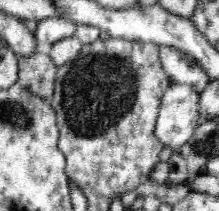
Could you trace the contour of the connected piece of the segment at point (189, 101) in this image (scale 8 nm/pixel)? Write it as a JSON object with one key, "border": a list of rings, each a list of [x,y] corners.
{"border":[[[172,82],[161,99],[156,137],[166,148],[184,146],[201,124],[200,96],[188,85]]]}

